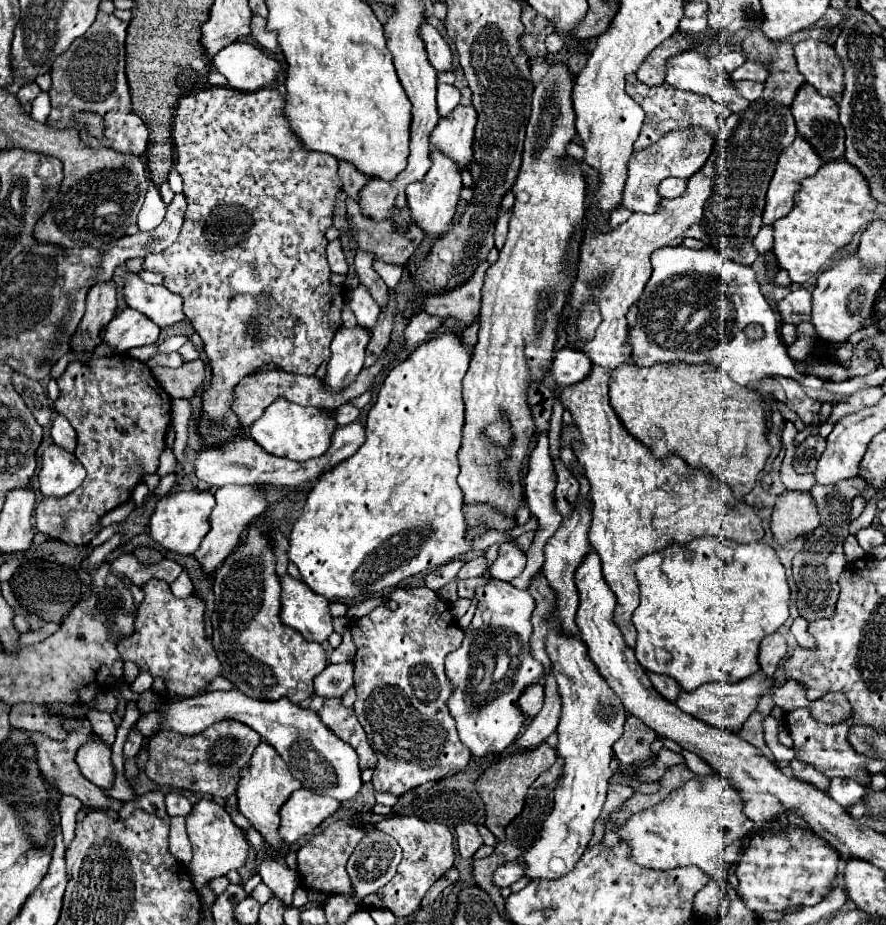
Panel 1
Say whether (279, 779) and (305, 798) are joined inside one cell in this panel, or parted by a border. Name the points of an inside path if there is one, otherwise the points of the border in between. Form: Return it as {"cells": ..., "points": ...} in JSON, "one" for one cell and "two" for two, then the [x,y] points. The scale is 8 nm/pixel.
{"cells":"two","points":[[288,845],[279,833],[279,811],[284,807],[291,793],[299,790],[302,786]]}

